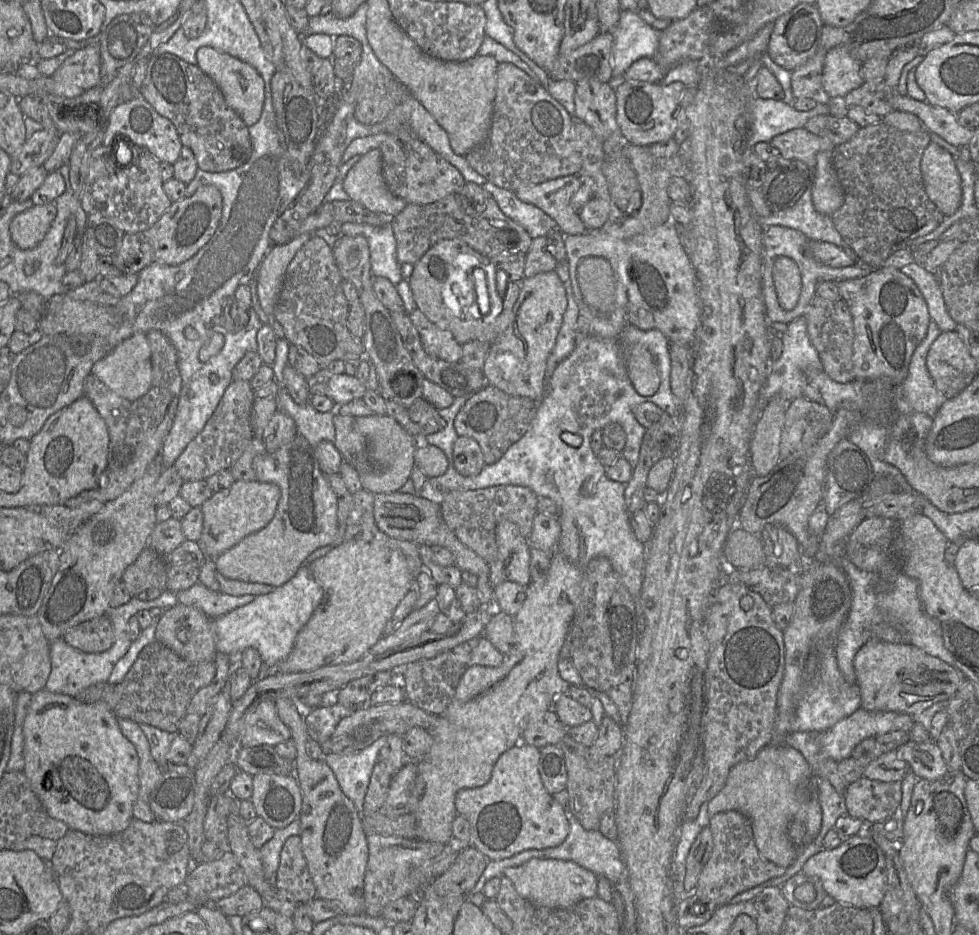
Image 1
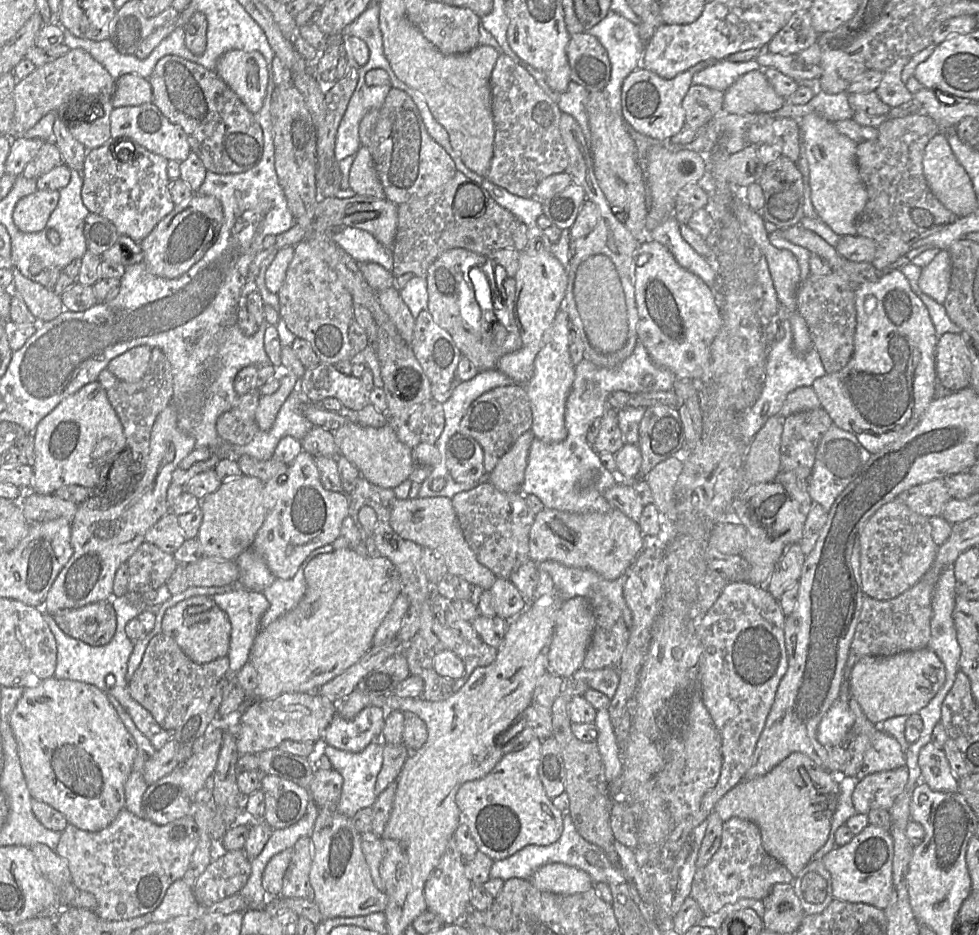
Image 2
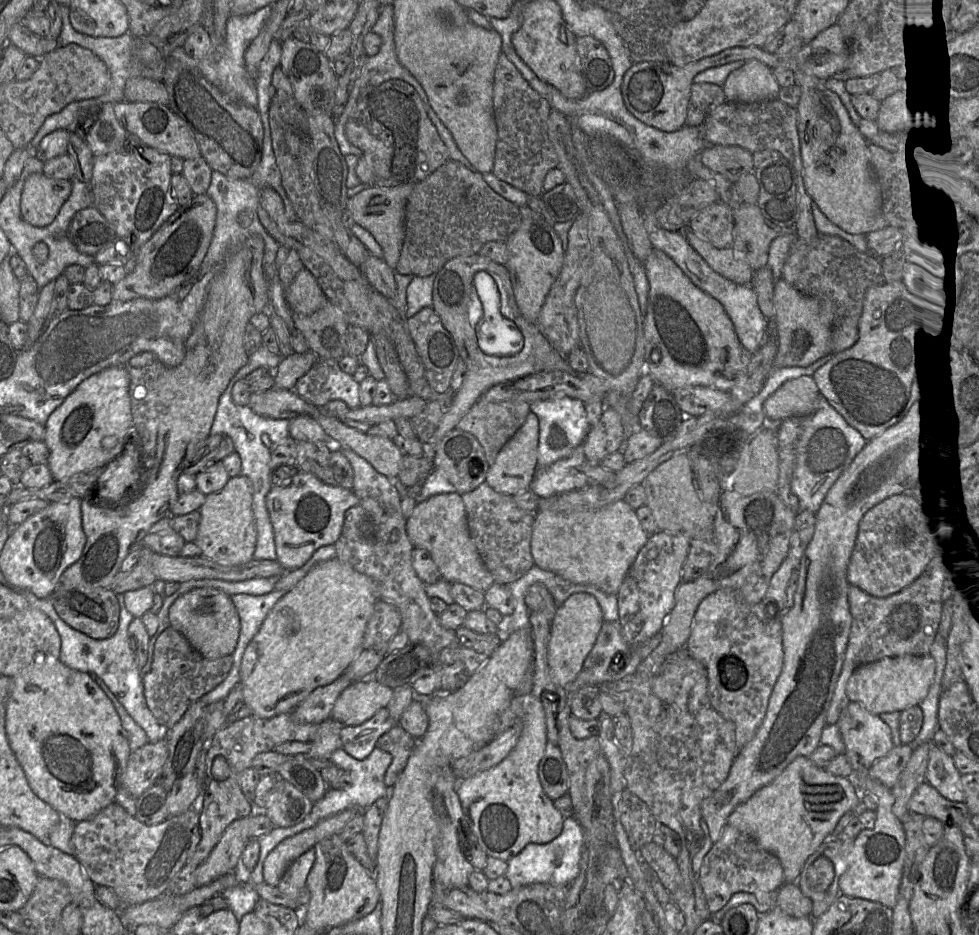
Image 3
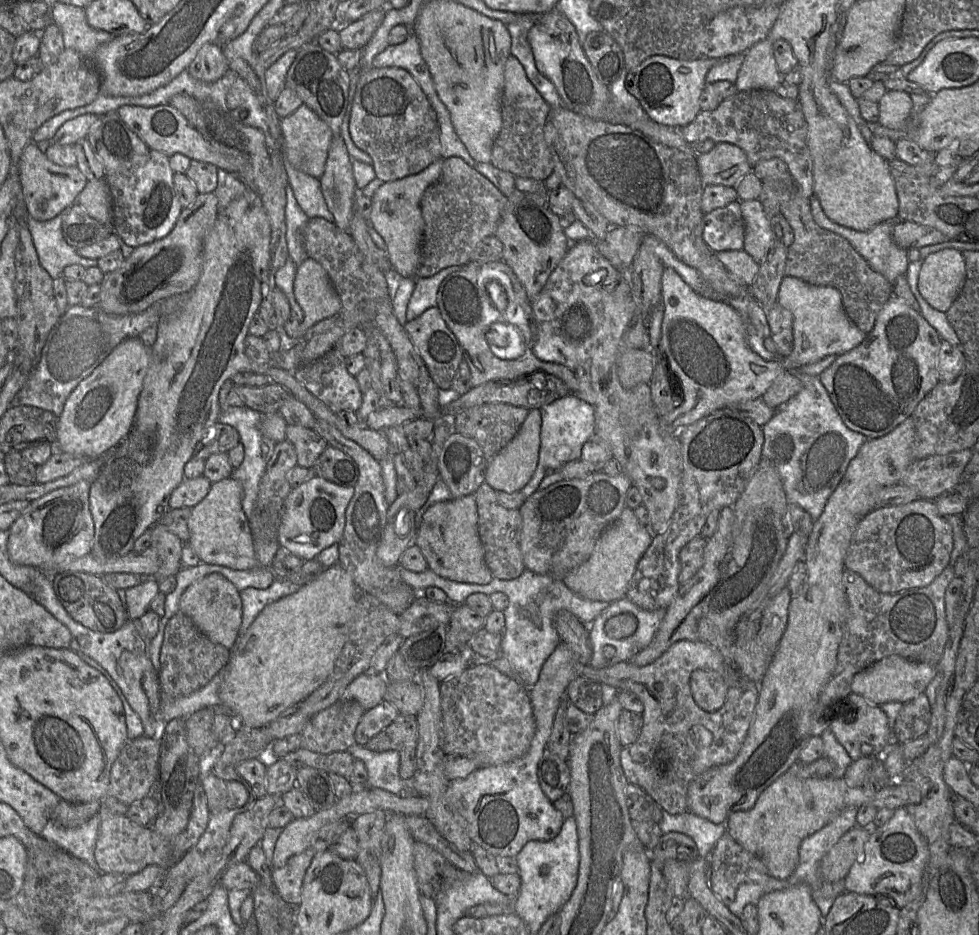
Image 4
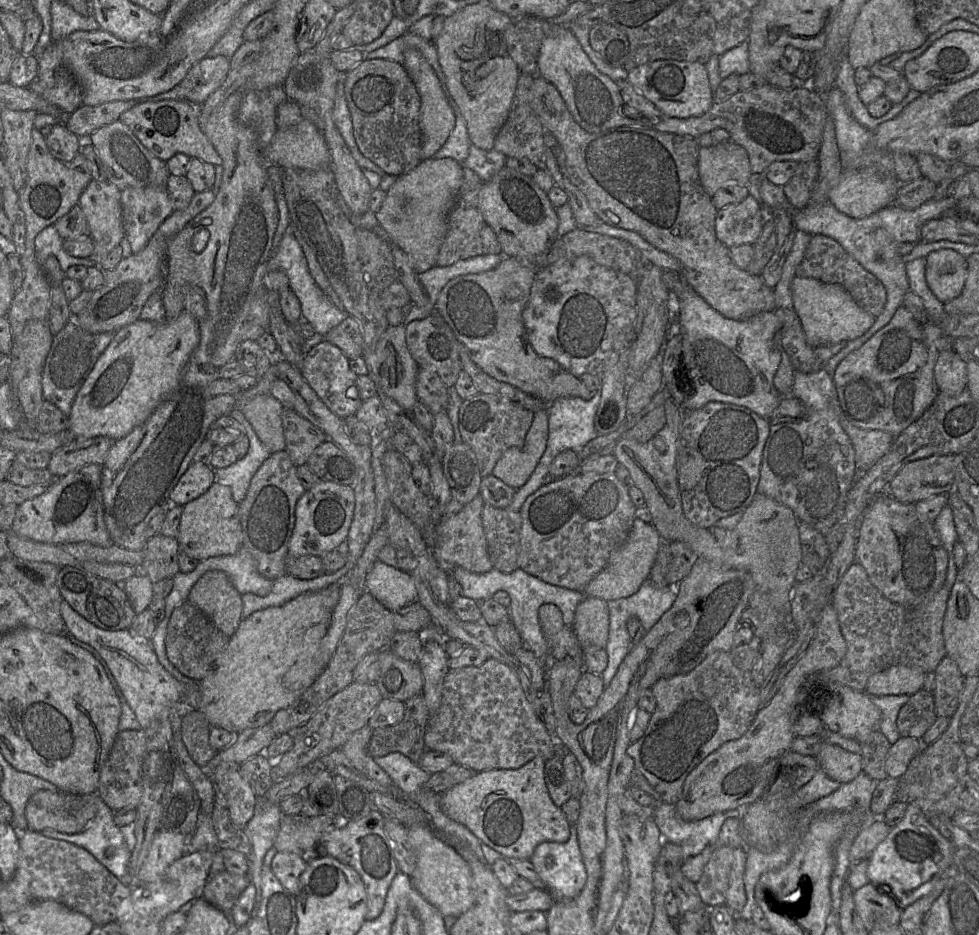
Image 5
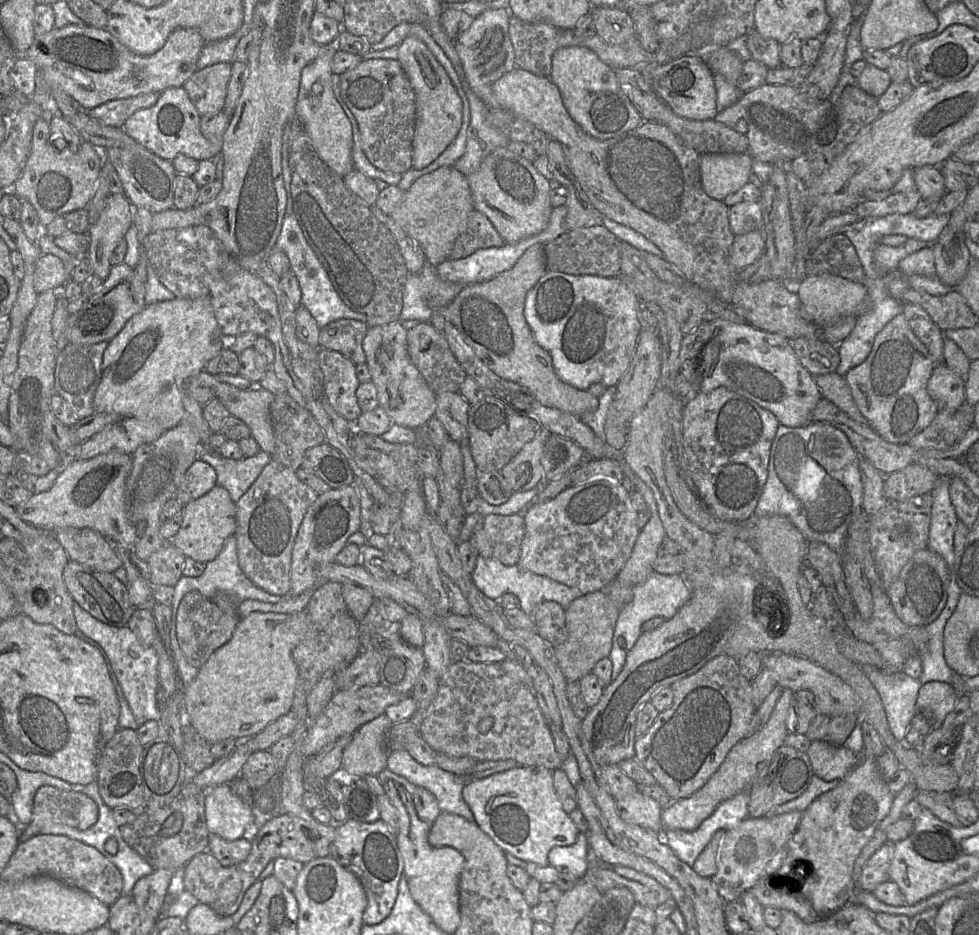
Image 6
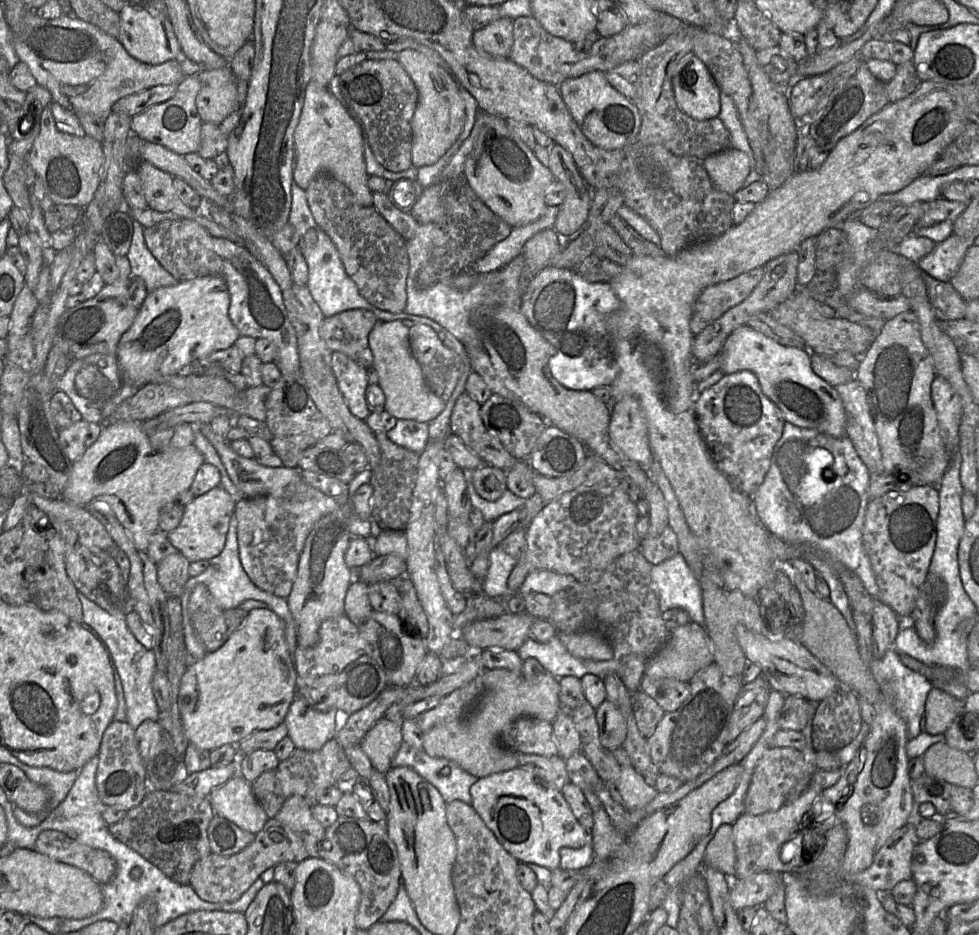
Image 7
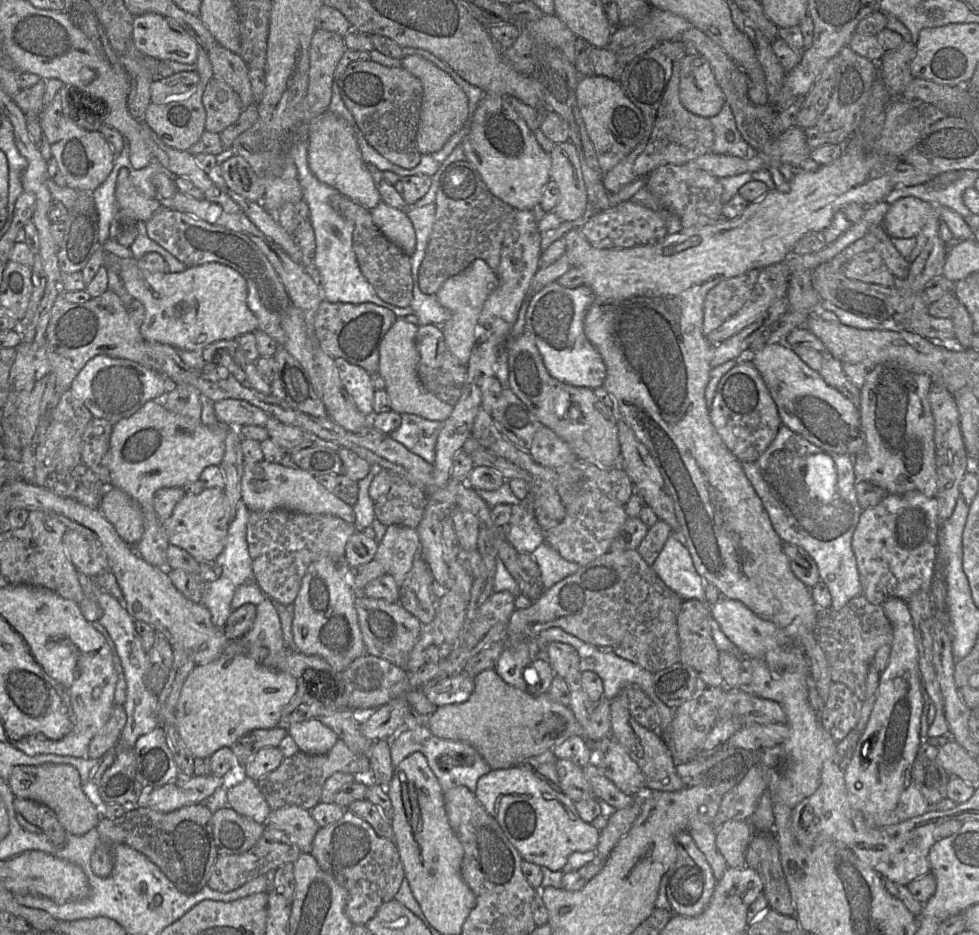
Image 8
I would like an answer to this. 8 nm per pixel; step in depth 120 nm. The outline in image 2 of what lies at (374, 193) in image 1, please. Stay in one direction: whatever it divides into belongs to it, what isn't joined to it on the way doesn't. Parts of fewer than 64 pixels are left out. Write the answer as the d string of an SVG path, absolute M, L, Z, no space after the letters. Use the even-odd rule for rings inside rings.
M362 145L355 154L348 182L349 188L356 195L371 196L377 199L386 198L368 146Z

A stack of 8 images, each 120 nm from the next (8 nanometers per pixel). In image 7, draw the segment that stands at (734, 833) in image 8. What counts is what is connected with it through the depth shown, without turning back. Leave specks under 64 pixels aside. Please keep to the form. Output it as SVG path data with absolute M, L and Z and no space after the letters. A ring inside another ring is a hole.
M723 824L707 844L703 857L703 866L715 868L733 879L735 860L732 824Z

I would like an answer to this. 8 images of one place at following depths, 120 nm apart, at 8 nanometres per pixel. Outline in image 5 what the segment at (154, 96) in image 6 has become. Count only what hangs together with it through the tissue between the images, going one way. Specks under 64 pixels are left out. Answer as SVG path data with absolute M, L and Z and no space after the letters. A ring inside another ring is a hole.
M120 100L97 106L81 105L65 119L66 128L82 139L99 128L119 120L120 115L136 106L134 100Z

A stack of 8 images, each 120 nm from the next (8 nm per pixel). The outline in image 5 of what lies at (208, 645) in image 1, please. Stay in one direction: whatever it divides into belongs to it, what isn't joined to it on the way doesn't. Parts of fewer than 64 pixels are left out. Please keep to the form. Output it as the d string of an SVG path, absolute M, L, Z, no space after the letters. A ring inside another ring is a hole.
M222 571L203 574L192 587L187 601L200 609L230 638L243 619L242 595Z

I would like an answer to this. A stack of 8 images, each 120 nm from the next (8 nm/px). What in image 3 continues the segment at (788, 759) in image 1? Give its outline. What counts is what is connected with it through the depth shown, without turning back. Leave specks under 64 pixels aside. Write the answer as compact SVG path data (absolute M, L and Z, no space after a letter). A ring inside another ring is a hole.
M798 756L771 783L738 805L729 815L727 823L754 839L764 850L774 854L782 865L785 883L793 883L799 878L805 860L831 834L839 819L847 812L858 815L866 810L861 802L861 792L848 777L834 776L817 767L809 757Z

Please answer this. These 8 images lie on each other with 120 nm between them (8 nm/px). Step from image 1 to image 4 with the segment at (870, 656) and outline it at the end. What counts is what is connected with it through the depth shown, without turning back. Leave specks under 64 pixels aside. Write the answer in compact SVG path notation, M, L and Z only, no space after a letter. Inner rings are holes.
M892 655L858 672L853 678L851 692L861 695L870 703L878 706L892 701L905 703L923 693L937 671L937 665Z

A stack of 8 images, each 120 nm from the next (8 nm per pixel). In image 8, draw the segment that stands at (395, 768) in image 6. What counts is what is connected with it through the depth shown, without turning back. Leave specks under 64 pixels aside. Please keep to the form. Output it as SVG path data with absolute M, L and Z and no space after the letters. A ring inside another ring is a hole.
M421 726L415 730L402 729L390 741L391 761L394 768L411 754L420 752L426 757L429 767L444 792L457 786L465 786L475 793L479 779L492 771L471 745L436 737L427 726Z

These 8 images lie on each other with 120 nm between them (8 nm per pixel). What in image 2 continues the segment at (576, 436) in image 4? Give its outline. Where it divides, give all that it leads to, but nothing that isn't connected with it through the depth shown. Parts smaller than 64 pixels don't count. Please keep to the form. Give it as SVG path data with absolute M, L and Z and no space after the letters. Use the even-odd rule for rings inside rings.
M560 308L550 331L544 336L544 345L534 360L533 375L525 384L532 411L531 430L536 438L546 443L558 443L567 436L566 401L575 378L575 367L569 352L570 331L569 315L564 308Z

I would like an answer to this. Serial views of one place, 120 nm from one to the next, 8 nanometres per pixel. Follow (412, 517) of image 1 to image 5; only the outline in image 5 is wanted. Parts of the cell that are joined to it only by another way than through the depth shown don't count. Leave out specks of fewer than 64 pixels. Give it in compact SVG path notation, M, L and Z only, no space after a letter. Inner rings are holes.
M480 494L456 514L442 516L436 524L436 544L432 553L441 566L458 566L472 573L485 573L493 566L487 551L487 542L482 526L483 500Z

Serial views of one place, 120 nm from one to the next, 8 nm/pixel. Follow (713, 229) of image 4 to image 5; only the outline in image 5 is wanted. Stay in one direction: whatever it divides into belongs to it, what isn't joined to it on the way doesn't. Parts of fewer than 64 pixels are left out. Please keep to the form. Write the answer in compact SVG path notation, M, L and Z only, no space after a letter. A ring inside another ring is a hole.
M753 195L717 210L715 216L715 234L728 248L741 244L754 245L763 225L762 203Z

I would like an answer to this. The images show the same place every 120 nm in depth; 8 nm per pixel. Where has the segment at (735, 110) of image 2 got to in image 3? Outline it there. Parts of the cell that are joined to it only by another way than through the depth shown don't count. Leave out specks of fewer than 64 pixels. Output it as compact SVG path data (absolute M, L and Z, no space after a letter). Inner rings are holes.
M752 59L729 74L723 89L726 101L749 103L778 98L781 87L768 65Z

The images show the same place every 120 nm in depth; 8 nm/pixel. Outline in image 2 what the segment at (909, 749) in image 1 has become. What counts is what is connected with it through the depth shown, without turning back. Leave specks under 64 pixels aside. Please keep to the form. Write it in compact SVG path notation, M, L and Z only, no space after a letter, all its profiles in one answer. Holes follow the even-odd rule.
M931 741L924 745L918 755L921 781L937 792L959 791L959 779L951 771L944 751Z

